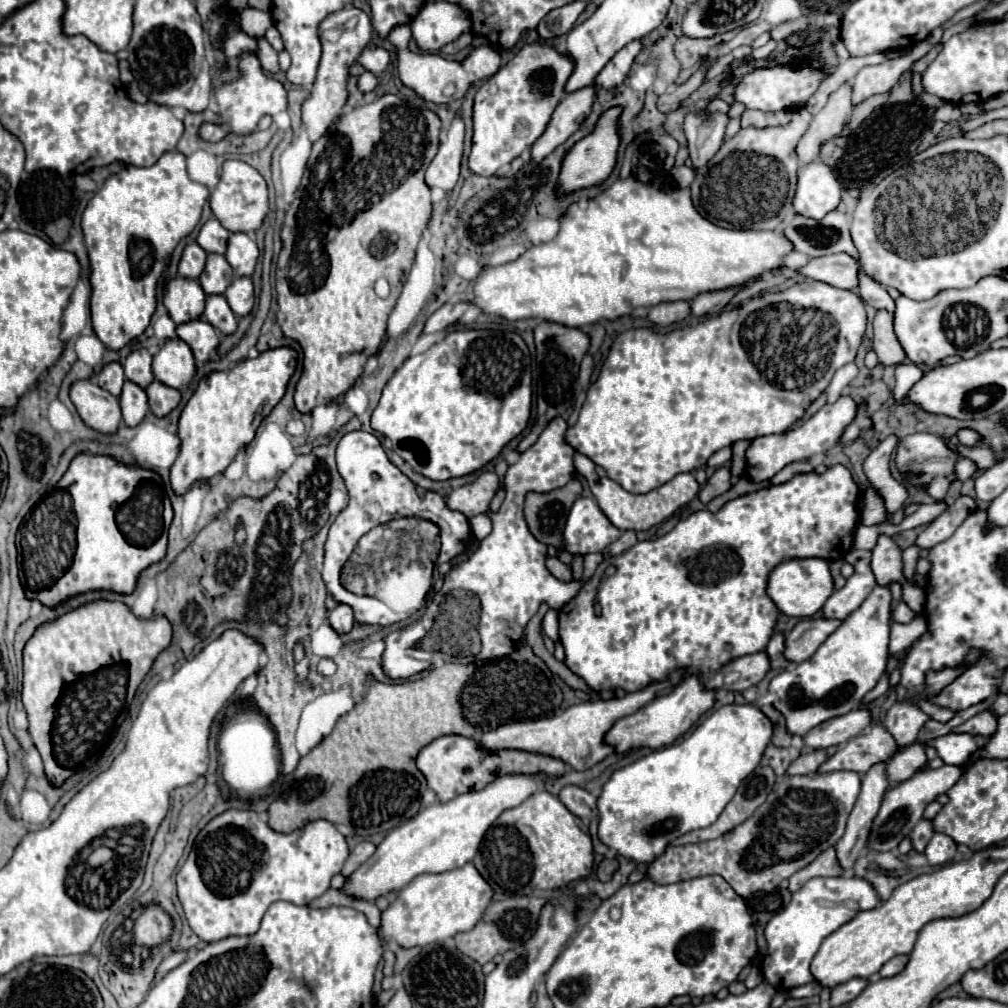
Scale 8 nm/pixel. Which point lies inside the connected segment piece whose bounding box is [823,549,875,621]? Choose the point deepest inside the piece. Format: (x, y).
(844, 601)

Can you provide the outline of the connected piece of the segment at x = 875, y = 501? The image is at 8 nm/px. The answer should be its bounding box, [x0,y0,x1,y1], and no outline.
[861,485,891,525]

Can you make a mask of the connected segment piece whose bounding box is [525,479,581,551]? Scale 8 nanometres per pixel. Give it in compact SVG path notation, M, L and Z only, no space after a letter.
M571 479L565 487L549 493L529 493L525 499L525 519L533 537L551 545L559 551L565 551L563 545L563 527L571 505L581 495L581 483Z

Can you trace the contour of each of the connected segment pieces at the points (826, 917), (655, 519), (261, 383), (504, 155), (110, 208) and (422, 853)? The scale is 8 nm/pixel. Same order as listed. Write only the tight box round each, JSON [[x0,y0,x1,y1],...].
[[761,877,879,991],[575,453,699,531],[171,347,297,495],[469,43,573,177],[83,153,209,351],[341,775,543,903]]

